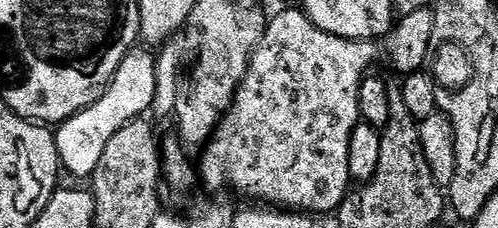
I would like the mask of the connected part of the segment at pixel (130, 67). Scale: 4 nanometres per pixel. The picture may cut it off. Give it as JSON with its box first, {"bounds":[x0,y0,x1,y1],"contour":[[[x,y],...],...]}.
{"bounds":[55,48,157,177],"contour":[[[133,48],[124,56],[114,78],[99,99],[55,129],[55,148],[58,150],[61,167],[67,173],[69,171],[74,176],[91,177],[106,150],[106,142],[122,126],[139,119],[151,109],[157,92],[156,59],[153,53],[149,53],[149,49],[141,49]]]}

